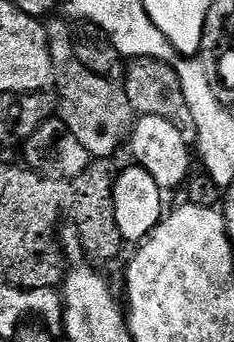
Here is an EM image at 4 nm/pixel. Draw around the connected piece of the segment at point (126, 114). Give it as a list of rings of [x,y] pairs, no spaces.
[[[53,17],[45,23],[47,33],[47,45],[53,62],[53,79],[55,80],[55,94],[57,96],[57,115],[75,133],[79,145],[87,149],[87,153],[93,159],[108,160],[121,147],[121,142],[130,138],[135,122],[135,112],[128,100],[124,86],[120,82],[111,79],[100,79],[94,75],[91,69],[87,69],[75,56],[73,56],[73,41],[71,38],[71,27],[68,27],[64,18]]]

